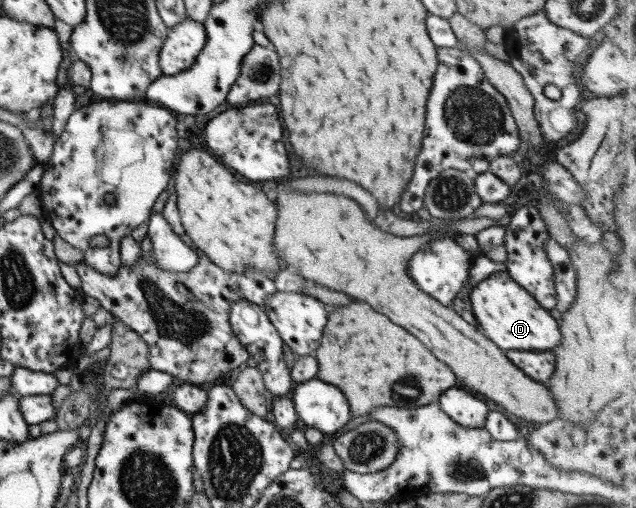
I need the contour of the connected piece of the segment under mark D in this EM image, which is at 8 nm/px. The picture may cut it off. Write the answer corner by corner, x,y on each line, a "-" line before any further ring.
506,271
492,272
468,291
469,304
478,328
503,350
555,351
560,341
557,322
523,290

